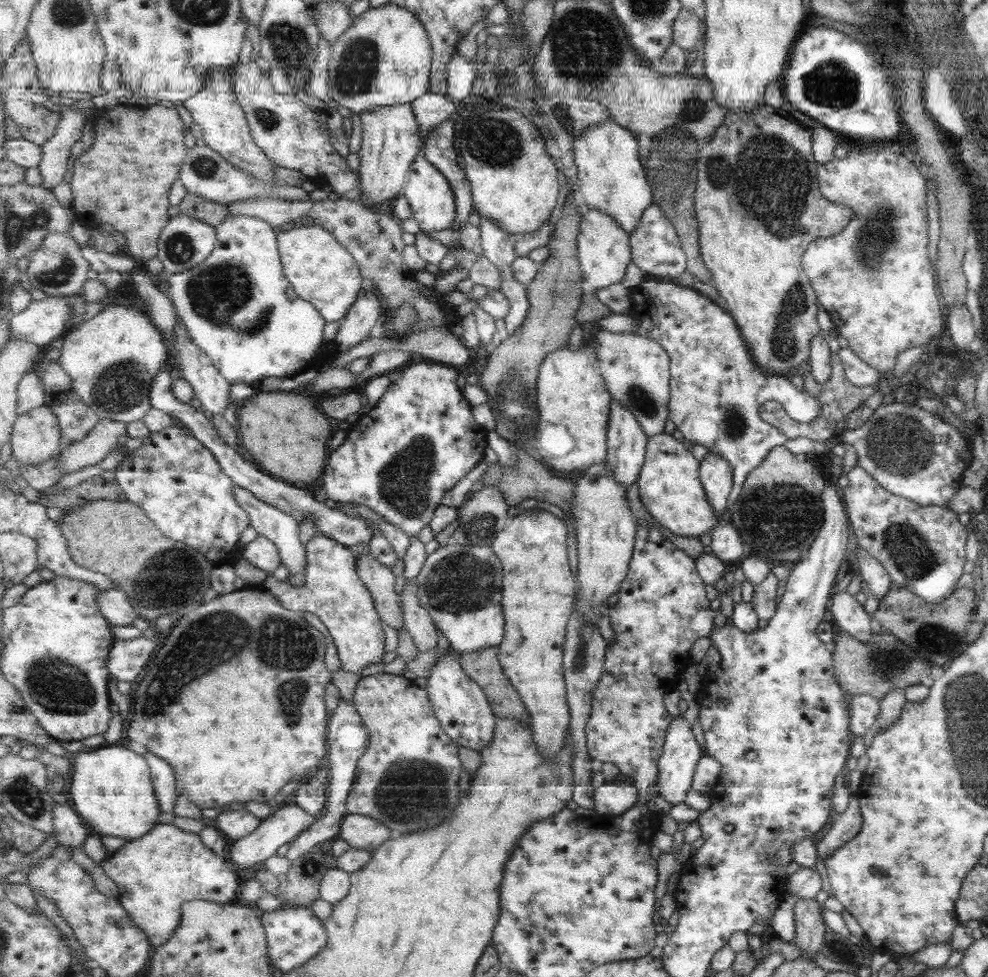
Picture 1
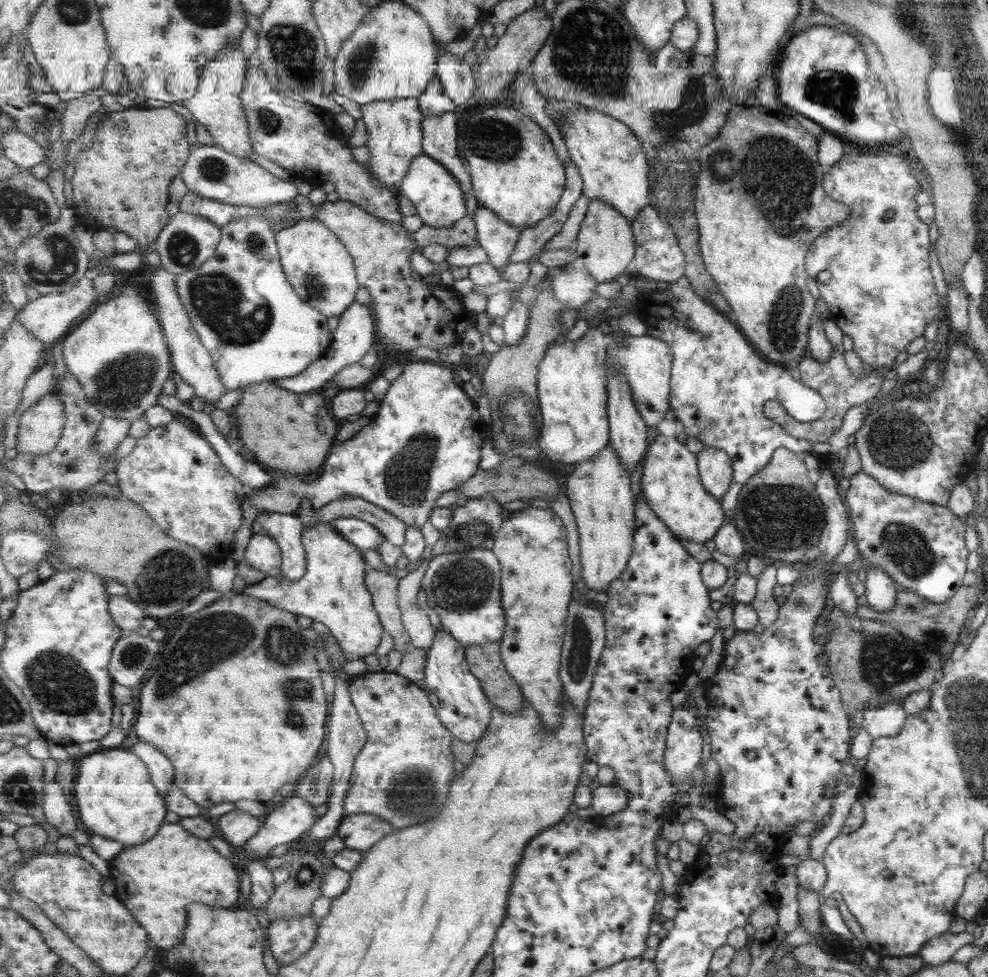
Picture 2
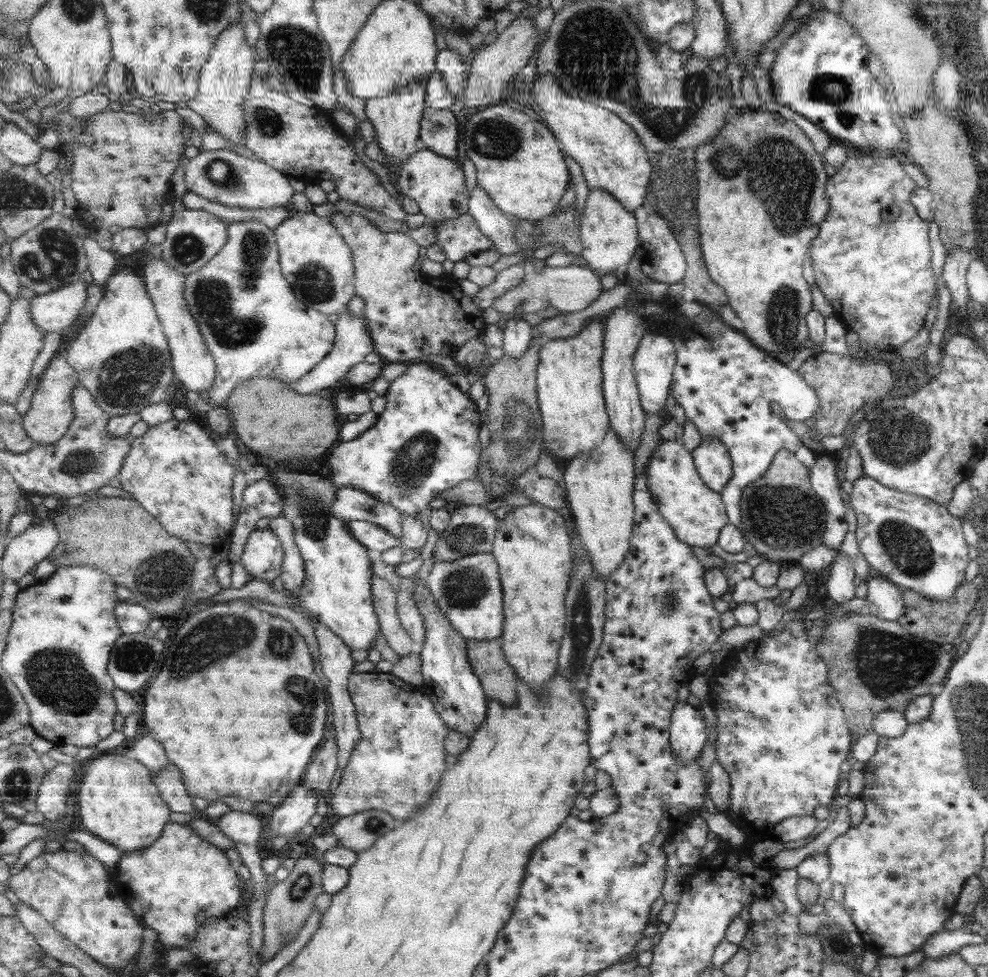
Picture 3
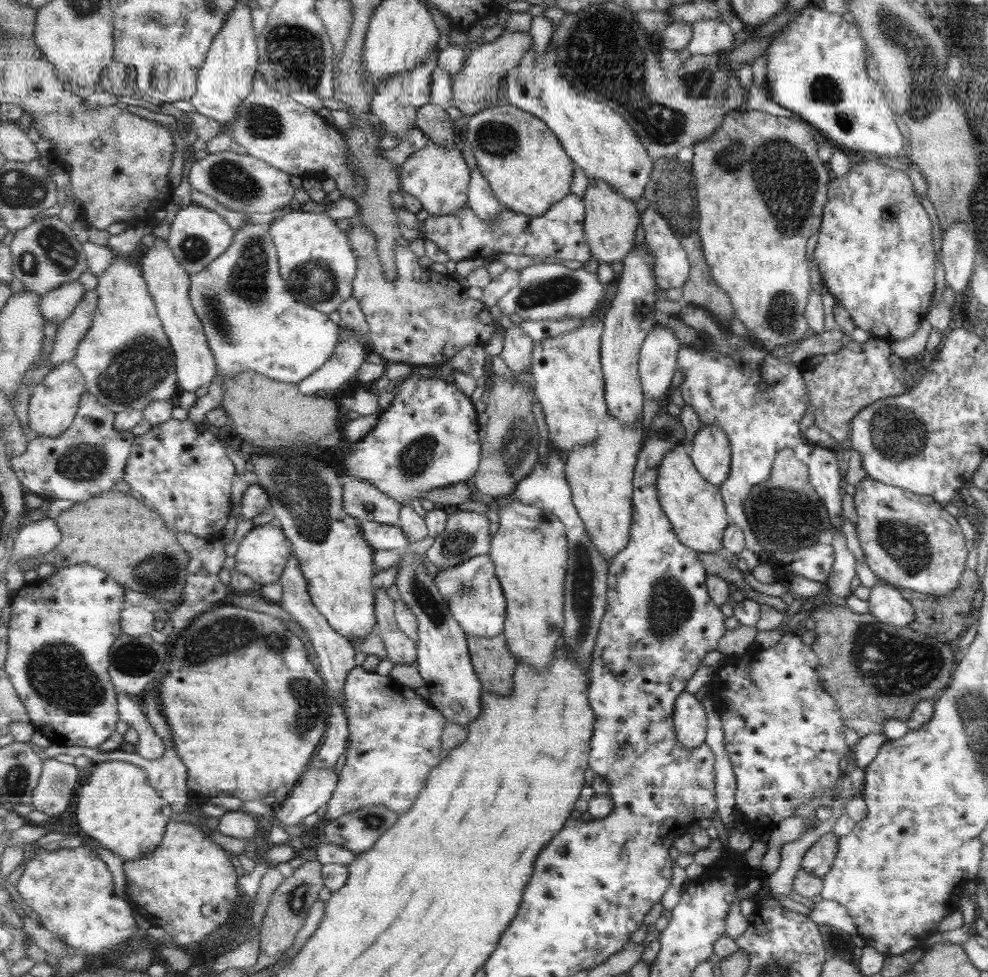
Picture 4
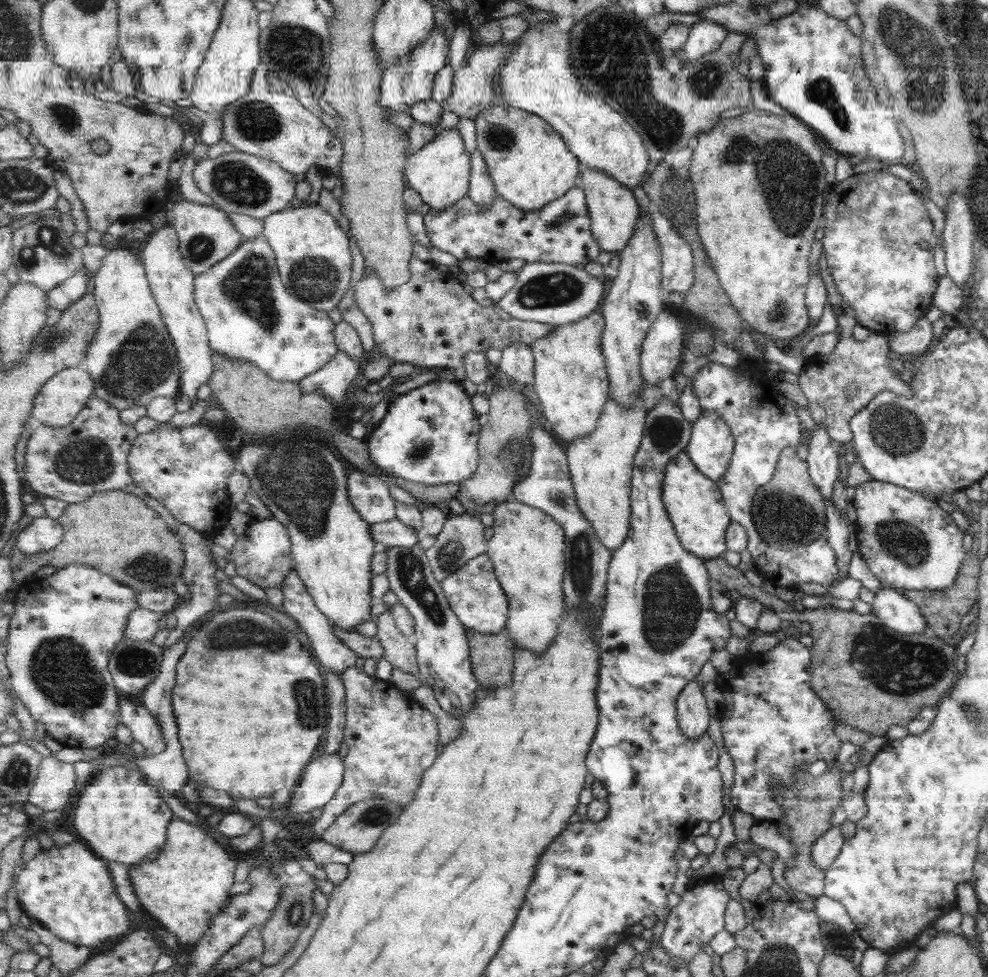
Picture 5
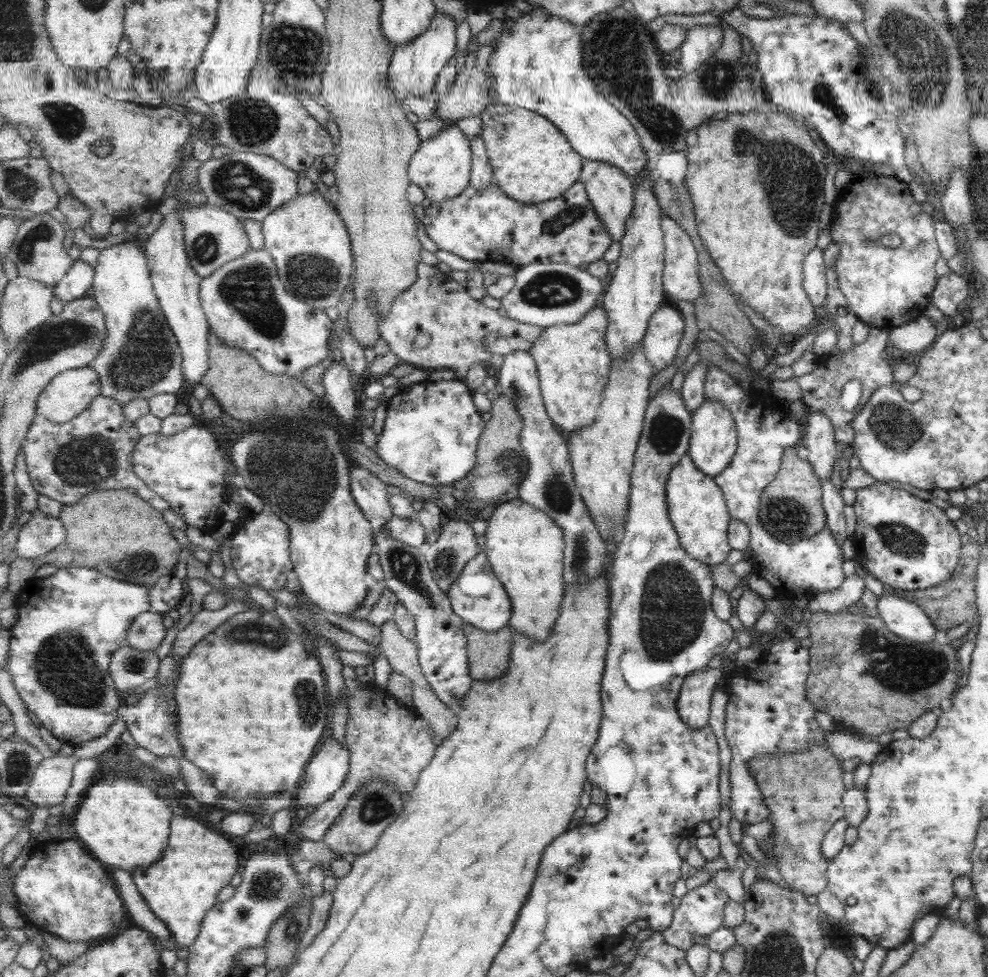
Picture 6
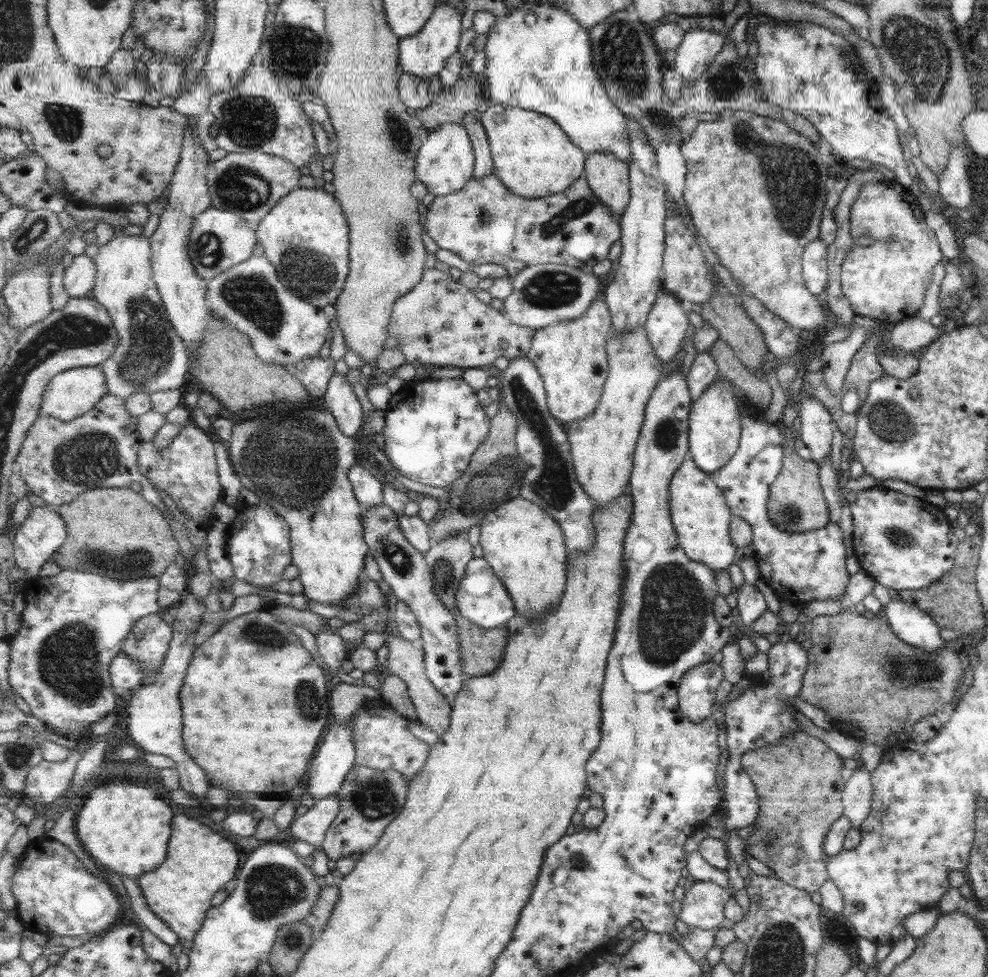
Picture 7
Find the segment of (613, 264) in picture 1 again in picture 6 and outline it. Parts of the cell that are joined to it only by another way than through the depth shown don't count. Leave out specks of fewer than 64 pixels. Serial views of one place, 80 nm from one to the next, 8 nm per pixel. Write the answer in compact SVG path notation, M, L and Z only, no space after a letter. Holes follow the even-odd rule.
M585 159L580 181L585 183L593 206L596 207L600 219L604 222L604 227L612 234L612 239L615 242L623 240L626 225L636 205L636 190L633 180L624 173L624 170L613 163Z

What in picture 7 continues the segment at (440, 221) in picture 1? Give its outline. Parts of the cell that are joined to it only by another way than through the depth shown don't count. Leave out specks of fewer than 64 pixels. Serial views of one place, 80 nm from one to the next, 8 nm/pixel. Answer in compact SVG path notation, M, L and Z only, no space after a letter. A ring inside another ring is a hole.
M449 122L429 131L417 160L416 180L421 180L435 197L455 194L474 178L476 152L472 138L463 124Z

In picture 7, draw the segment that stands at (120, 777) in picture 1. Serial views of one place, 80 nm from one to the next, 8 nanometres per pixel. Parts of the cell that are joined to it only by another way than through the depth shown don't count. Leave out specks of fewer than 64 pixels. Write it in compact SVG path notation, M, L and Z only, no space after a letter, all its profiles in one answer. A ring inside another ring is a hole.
M132 781L130 784L125 784L124 782L113 782L113 784L107 784L107 786L98 786L95 787L91 791L91 796L89 796L89 800L84 802L82 805L79 806L78 815L76 817L76 829L75 836L81 842L85 851L92 856L95 862L108 867L111 871L118 873L120 876L130 876L135 880L141 875L144 875L147 871L152 871L158 869L161 864L163 864L167 860L168 856L168 844L170 843L170 838L172 837L172 824L173 824L173 817L175 816L175 812L173 812L173 808L167 804L167 802L163 801L163 797L157 797L155 793L153 783L145 786L141 783L135 783Z

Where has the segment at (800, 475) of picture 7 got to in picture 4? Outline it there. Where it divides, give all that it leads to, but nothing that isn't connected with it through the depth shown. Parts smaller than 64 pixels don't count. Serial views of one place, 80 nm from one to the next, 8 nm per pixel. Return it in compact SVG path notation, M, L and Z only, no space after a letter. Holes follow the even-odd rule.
M791 448L775 453L768 481L752 488L745 511L749 527L763 551L793 553L817 543L817 537L830 528L829 519L821 500L808 482L808 467L797 460Z

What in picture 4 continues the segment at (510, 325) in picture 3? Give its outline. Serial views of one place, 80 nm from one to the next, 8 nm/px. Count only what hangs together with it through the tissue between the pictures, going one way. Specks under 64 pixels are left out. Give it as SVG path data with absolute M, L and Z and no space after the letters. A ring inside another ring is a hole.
M519 325L512 328L504 336L501 356L506 366L515 374L526 373L532 366L534 357L534 340Z

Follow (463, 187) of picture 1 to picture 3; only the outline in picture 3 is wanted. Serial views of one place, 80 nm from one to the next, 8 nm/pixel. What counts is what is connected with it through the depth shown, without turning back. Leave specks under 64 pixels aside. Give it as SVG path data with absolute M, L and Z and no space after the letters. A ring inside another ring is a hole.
M426 108L421 121L420 141L422 147L428 150L451 160L460 160L455 113L449 109Z

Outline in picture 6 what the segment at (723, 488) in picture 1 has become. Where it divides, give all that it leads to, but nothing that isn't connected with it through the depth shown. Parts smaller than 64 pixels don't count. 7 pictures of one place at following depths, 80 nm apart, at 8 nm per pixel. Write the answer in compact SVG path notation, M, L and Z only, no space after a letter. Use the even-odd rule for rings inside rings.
M706 400L692 413L692 437L688 455L705 474L715 478L736 456L739 434L732 410L720 400Z

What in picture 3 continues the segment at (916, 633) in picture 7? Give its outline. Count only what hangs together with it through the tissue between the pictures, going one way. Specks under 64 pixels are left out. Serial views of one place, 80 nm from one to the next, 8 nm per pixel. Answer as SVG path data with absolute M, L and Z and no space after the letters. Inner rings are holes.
M872 573L865 581L864 612L883 621L895 622L904 611L901 588L879 574Z

